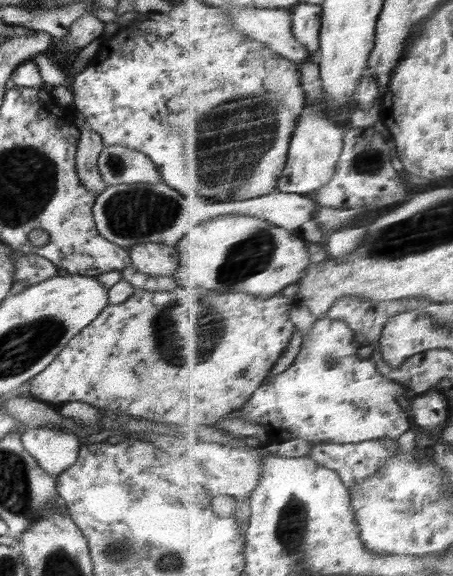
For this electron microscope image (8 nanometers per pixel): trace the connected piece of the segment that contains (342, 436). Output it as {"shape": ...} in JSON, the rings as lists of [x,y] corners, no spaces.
{"shape":[[[329,317],[320,319],[315,324],[313,333],[304,339],[303,349],[293,367],[258,389],[249,403],[241,409],[239,417],[247,419],[250,423],[266,425],[267,428],[289,431],[293,438],[300,437],[317,443],[359,444],[381,438],[399,439],[403,433],[415,427],[414,419],[409,412],[404,411],[397,402],[399,395],[411,396],[411,390],[385,374],[381,375],[377,363],[361,361],[358,335],[359,333],[345,320],[334,320]]]}

